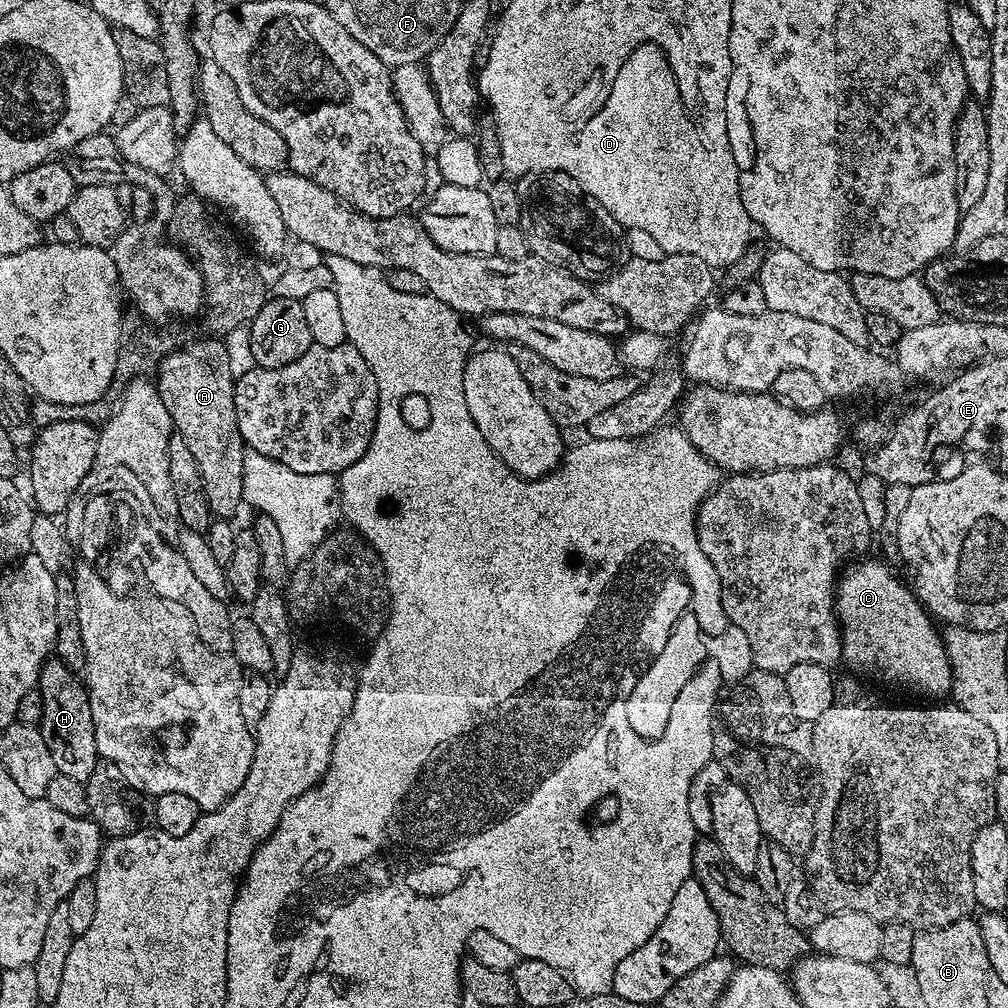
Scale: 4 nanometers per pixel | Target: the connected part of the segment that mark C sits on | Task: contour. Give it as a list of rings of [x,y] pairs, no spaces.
[[[868,559],[853,563],[853,568],[849,567],[838,580],[834,607],[842,633],[843,663],[848,663],[853,668],[849,668],[853,673],[863,674],[865,677],[881,676],[882,679],[893,680],[896,684],[905,684],[924,696],[932,696],[928,698],[947,697],[952,691],[952,667],[948,662],[944,641],[938,628],[936,632],[937,625],[933,617],[924,611],[915,591],[905,581],[904,585],[886,565]]]

